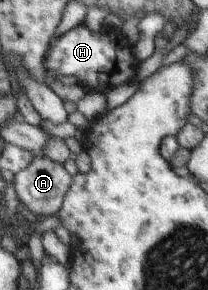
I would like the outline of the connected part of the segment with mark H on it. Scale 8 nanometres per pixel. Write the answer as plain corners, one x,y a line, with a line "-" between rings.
77,26
67,30
65,34
51,40
45,58
46,72
61,74
67,81
81,84
90,91
106,93
111,88
137,81
135,74
140,62
137,62
133,54
132,46
127,42
125,34
115,30
102,29
91,32
89,28

